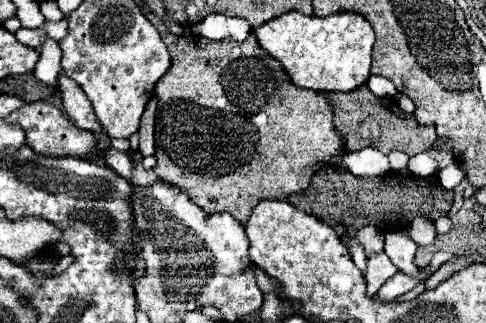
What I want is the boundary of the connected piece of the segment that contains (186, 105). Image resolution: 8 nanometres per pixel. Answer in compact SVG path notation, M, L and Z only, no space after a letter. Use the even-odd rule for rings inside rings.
M164 31L162 41L166 43L166 47L170 51L172 67L166 71L164 77L160 77L158 87L156 87L156 95L158 95L160 103L158 103L158 115L156 115L156 165L154 165L154 173L162 181L172 183L178 189L182 189L184 193L188 193L188 197L198 207L202 207L206 213L224 213L226 211L236 221L246 223L258 201L262 201L262 199L276 199L276 197L278 199L286 199L290 193L304 191L310 185L312 175L322 165L334 165L340 159L340 155L344 153L342 137L336 131L334 121L332 121L334 119L332 105L328 105L328 99L324 97L324 93L296 87L292 83L292 79L288 77L288 73L284 71L284 67L280 67L280 63L258 45L254 33L244 43L234 43L232 39L208 41L208 39L198 39L198 37L176 37L176 35Z

